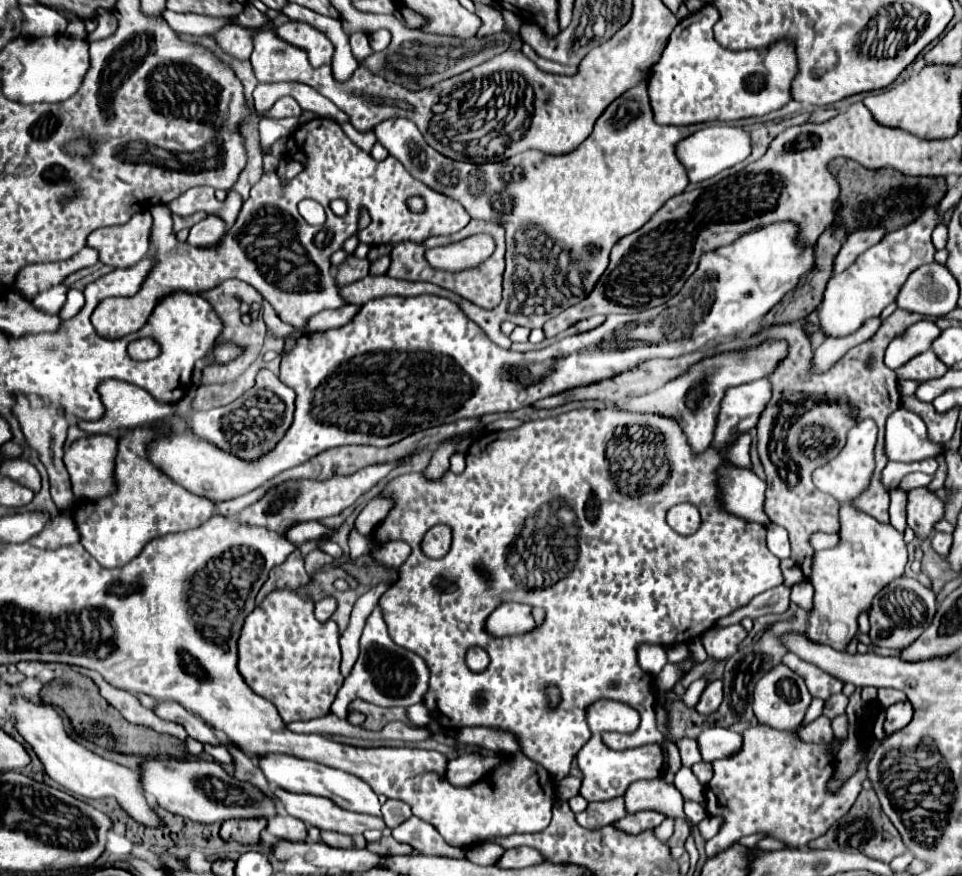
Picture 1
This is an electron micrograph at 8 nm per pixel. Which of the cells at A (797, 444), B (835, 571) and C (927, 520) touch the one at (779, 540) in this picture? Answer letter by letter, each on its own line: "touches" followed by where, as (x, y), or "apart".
A: touches (788, 538)
B: apart
C: apart

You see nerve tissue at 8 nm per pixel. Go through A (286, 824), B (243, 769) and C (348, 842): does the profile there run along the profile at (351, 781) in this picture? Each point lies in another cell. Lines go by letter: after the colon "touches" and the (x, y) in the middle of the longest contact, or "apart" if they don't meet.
A: apart
B: touches (263, 773)
C: apart

